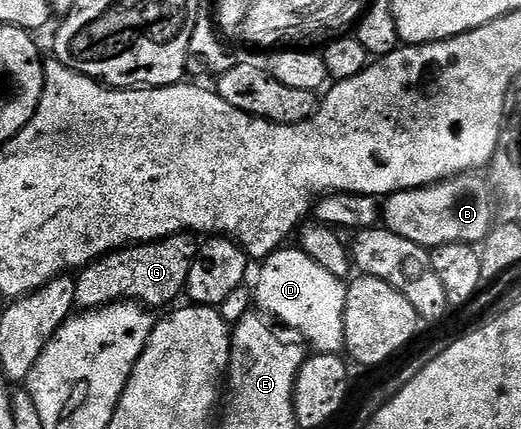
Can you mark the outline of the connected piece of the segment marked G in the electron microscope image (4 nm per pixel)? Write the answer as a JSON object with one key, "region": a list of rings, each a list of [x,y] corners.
{"region":[[[180,232],[157,240],[151,244],[134,244],[120,248],[116,252],[107,252],[99,256],[85,268],[79,269],[74,298],[76,308],[91,310],[104,308],[108,304],[135,302],[149,309],[157,310],[168,304],[176,295],[185,291],[190,274],[192,259],[196,257],[197,241],[189,233]]]}

